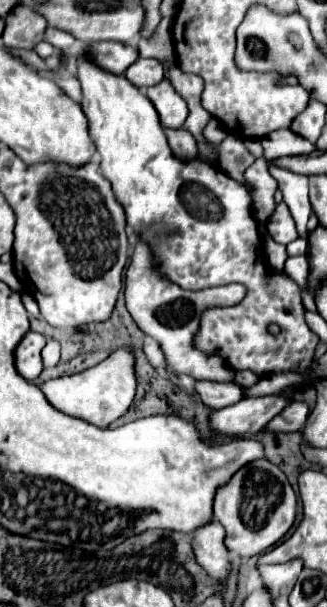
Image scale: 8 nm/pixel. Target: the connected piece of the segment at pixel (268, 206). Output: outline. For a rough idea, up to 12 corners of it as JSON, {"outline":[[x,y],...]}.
{"outline":[[261,156],[243,174],[255,216],[275,212],[277,180]]}

